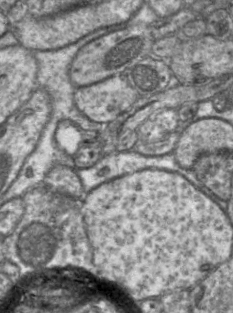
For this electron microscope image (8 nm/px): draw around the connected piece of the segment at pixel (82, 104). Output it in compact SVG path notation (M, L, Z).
M117 73L100 82L77 87L74 103L90 120L108 124L127 111L139 97L124 74Z

